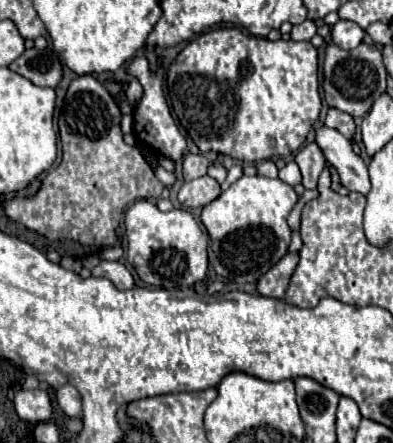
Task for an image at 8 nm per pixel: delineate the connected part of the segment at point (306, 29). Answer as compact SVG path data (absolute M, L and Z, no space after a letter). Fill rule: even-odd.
M304 20L302 24L296 24L290 34L292 34L292 40L296 40L296 42L310 40L316 34L316 24L312 20Z

